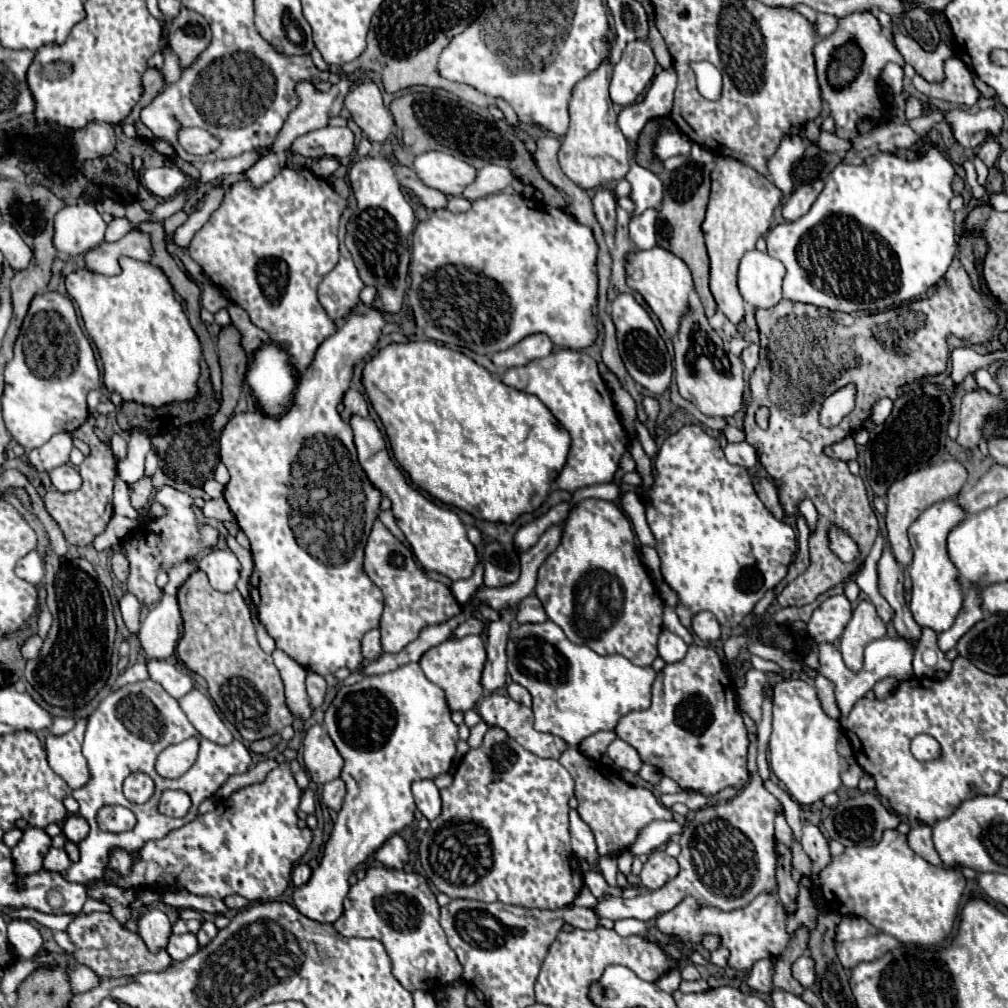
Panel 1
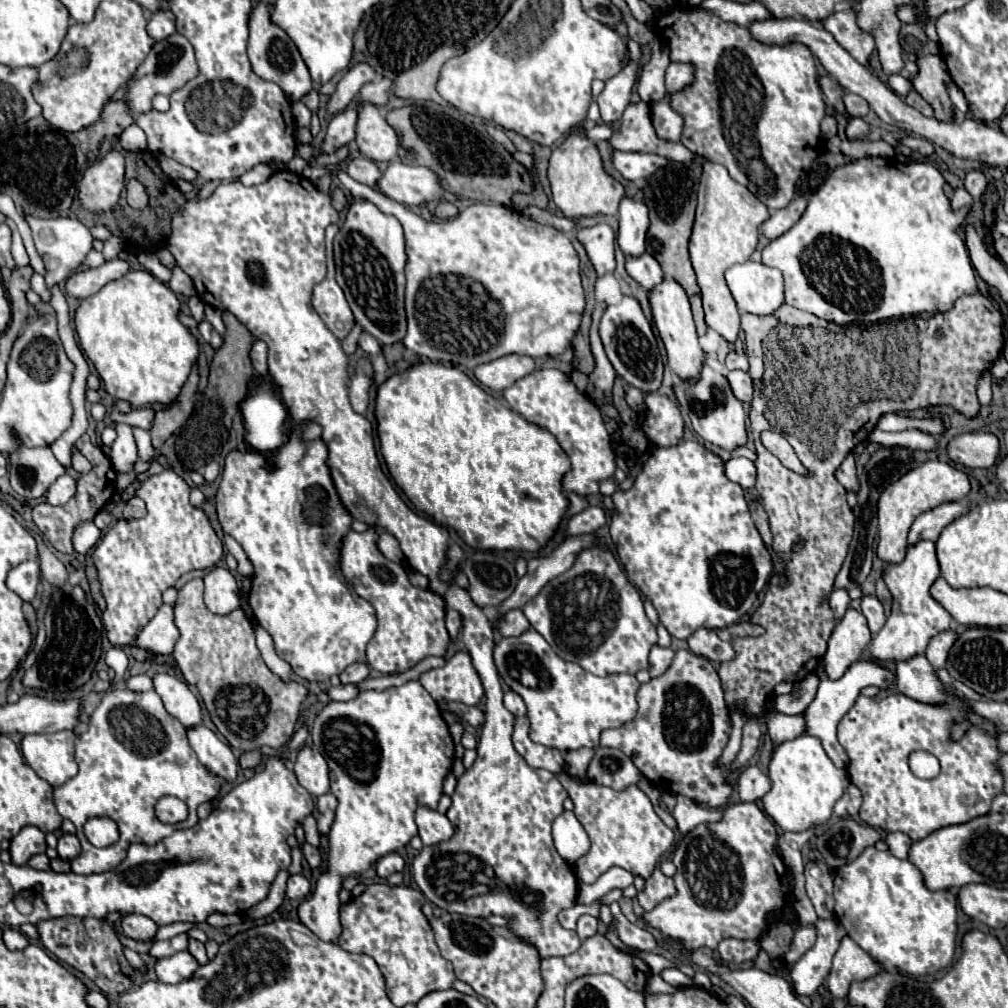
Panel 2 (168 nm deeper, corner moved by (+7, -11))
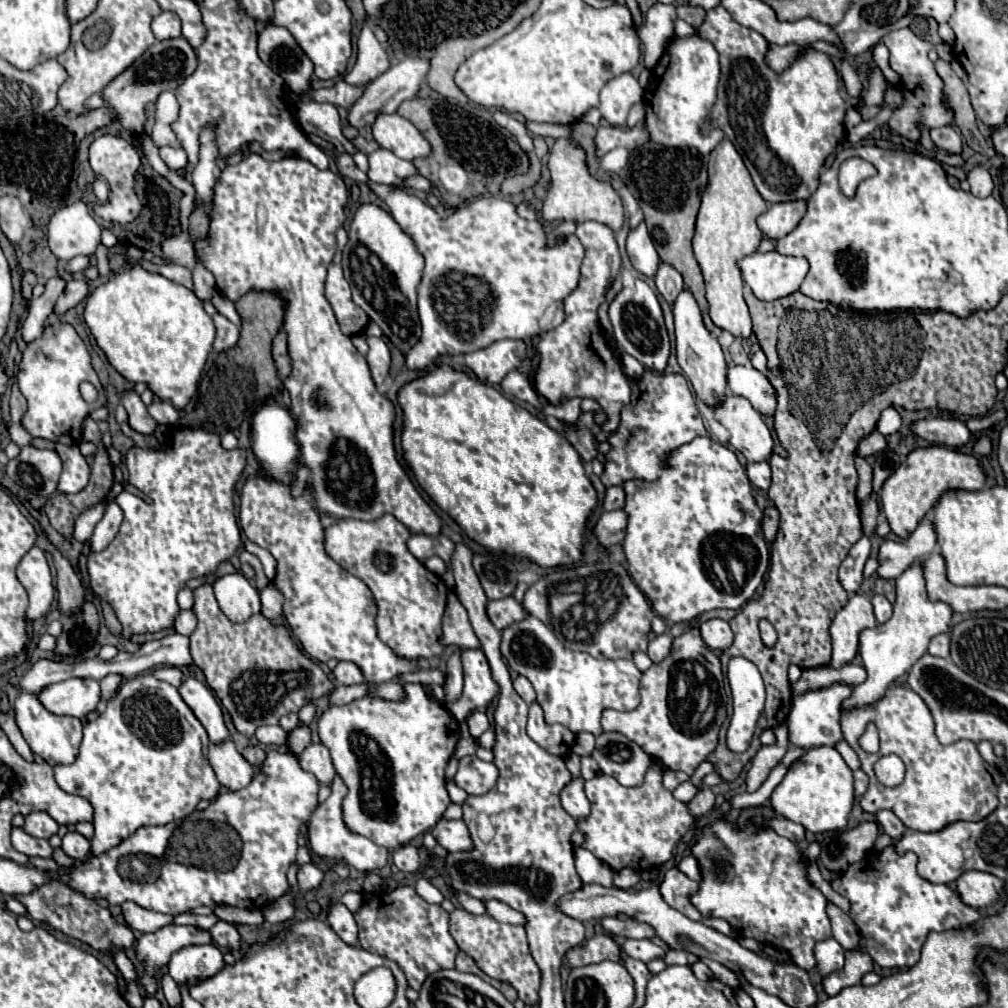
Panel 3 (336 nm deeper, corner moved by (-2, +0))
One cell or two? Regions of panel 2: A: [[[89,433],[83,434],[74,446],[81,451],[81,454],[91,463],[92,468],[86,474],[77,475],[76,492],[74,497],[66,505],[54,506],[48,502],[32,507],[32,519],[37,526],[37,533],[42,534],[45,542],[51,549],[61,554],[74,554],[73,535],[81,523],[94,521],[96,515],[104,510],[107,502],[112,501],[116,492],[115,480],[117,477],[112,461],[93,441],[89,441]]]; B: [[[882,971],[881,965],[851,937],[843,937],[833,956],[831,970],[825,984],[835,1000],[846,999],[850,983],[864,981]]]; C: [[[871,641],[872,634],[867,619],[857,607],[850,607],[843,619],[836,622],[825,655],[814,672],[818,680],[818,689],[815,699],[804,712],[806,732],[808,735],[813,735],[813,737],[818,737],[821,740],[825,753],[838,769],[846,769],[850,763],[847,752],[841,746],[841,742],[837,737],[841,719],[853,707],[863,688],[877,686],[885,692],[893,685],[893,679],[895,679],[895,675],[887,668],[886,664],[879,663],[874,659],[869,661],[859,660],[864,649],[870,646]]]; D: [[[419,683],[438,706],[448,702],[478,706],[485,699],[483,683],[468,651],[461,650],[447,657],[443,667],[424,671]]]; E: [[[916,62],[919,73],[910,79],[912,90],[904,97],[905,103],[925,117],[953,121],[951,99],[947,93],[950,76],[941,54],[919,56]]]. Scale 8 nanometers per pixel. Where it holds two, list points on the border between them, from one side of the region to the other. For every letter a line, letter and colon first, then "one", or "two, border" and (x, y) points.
A: one
B: one
C: two, border (822, 660), (826, 673), (830, 678), (834, 679), (841, 676), (855, 660), (858, 660)
D: one
E: two, border (912, 90), (914, 89), (930, 105), (934, 115)

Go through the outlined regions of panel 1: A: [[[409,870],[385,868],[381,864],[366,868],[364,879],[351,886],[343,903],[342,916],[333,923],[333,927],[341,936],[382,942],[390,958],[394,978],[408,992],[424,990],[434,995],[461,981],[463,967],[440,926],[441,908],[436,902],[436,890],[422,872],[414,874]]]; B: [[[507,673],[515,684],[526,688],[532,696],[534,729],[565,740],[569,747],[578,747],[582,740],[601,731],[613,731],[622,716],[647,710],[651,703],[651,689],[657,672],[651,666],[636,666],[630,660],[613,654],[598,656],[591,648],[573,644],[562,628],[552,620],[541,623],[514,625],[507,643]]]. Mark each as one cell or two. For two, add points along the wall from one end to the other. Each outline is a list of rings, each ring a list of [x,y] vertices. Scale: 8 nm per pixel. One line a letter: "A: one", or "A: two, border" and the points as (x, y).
A: one
B: one

